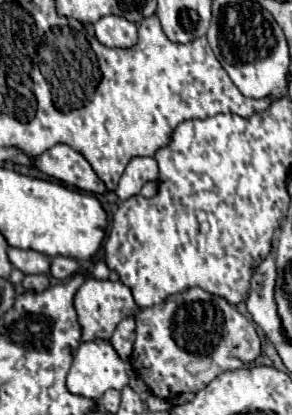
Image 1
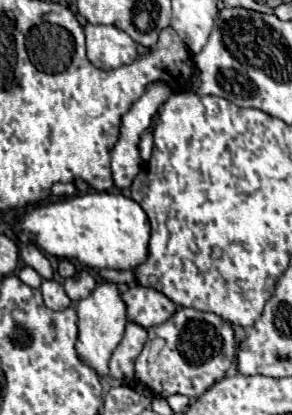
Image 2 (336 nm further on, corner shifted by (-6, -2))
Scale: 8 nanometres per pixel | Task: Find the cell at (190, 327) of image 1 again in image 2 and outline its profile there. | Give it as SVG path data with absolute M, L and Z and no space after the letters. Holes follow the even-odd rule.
M178 306L176 312L164 324L148 328L148 340L140 356L136 358L136 380L160 398L168 398L172 394L198 398L216 380L220 380L234 362L236 338L232 324L212 312L200 312L194 308Z

